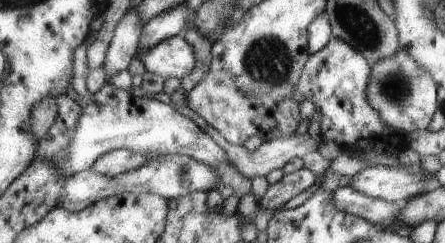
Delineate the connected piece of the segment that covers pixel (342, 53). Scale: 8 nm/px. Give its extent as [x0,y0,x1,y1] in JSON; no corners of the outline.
[290,36,405,157]

